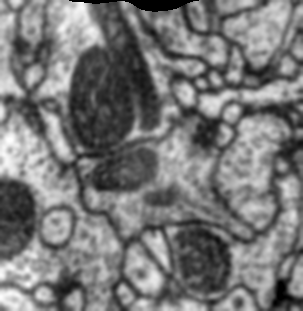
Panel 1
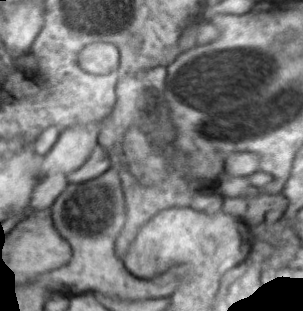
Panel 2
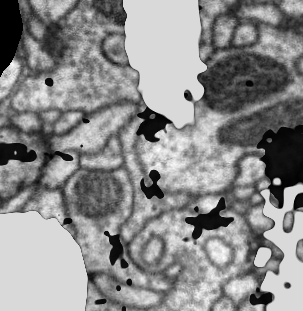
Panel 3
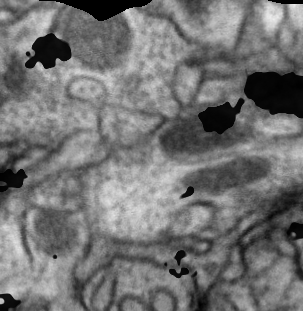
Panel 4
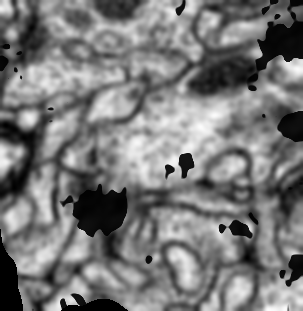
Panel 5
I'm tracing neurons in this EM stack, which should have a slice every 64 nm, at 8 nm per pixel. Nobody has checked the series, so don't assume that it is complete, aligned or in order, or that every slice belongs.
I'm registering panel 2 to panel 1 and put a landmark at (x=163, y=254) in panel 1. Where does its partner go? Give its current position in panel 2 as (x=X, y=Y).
(x=89, y=172)

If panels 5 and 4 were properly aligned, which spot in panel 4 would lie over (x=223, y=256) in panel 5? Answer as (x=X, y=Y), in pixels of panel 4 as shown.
(x=176, y=309)

